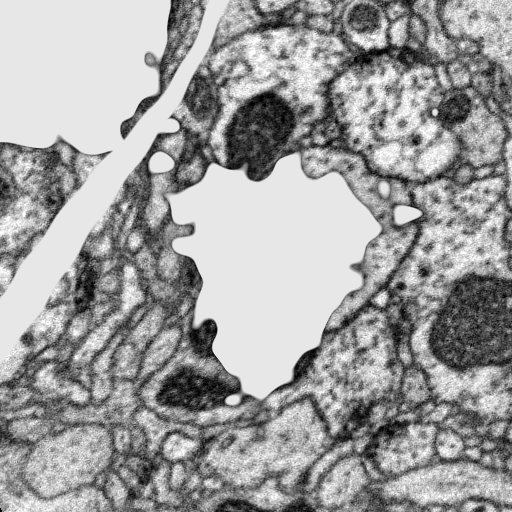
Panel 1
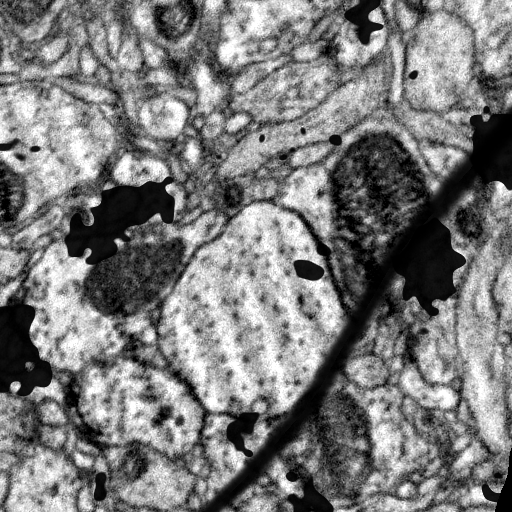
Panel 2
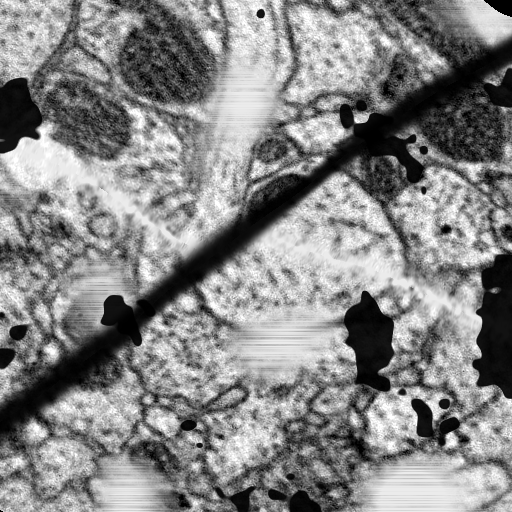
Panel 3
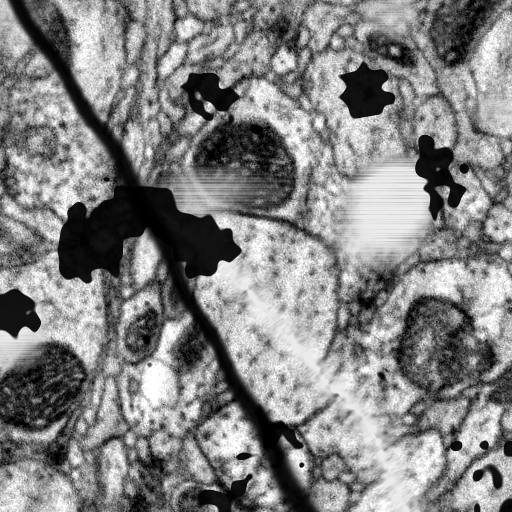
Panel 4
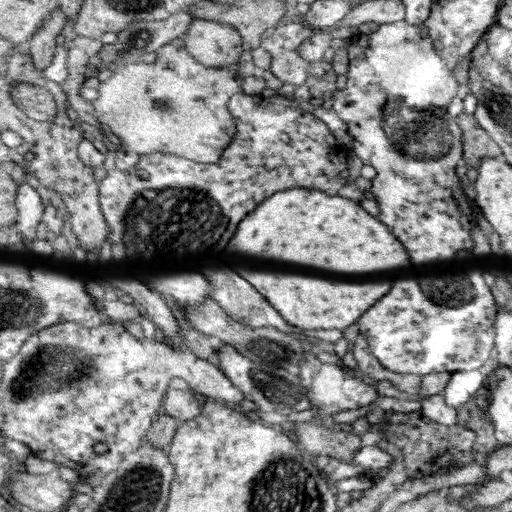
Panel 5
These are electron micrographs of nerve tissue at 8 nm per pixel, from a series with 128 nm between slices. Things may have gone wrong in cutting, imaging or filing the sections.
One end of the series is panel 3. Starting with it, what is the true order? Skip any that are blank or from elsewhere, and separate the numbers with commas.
3, 5, 4, 1, 2

